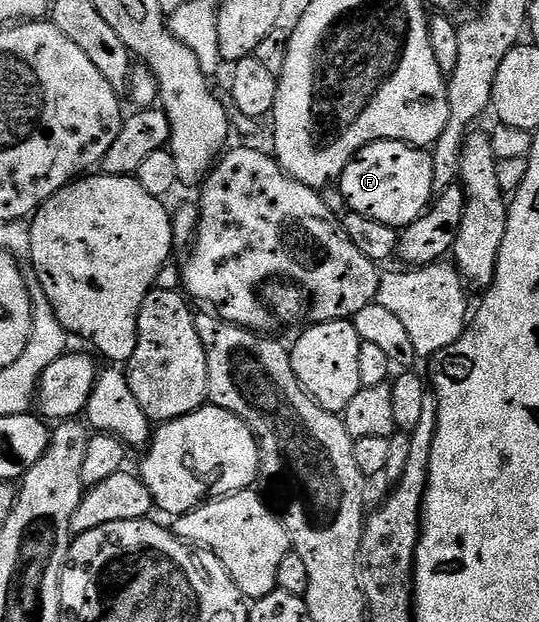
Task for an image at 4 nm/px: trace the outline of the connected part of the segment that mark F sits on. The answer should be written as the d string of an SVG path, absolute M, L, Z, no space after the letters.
M371 142L344 169L338 188L344 193L351 213L403 228L419 220L429 209L434 198L433 180L432 156L427 149L406 142Z

